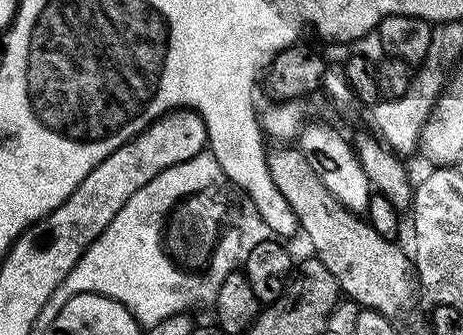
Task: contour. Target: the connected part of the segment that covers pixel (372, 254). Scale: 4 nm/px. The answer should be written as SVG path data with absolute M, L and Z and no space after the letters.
M297 147L272 148L267 155L267 166L269 175L273 175L273 183L277 183L277 191L281 191L289 207L293 207L302 236L307 236L307 241L311 244L310 252L318 257L321 263L325 263L325 267L329 267L333 279L337 279L340 294L345 295L346 300L355 301L365 309L376 309L386 317L398 319L405 316L415 305L415 289L417 293L417 274L408 250L406 253L401 247L402 244L381 239L381 235L377 235L377 231L373 231L373 227L368 225L366 220L349 212L329 191L329 187L321 183L317 171L313 171L309 164L309 159L305 159L305 155Z

